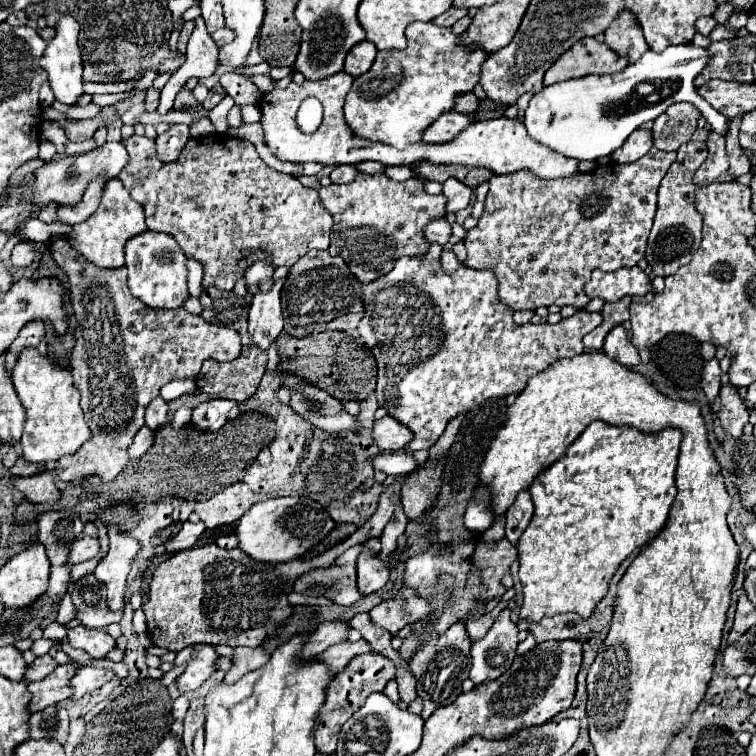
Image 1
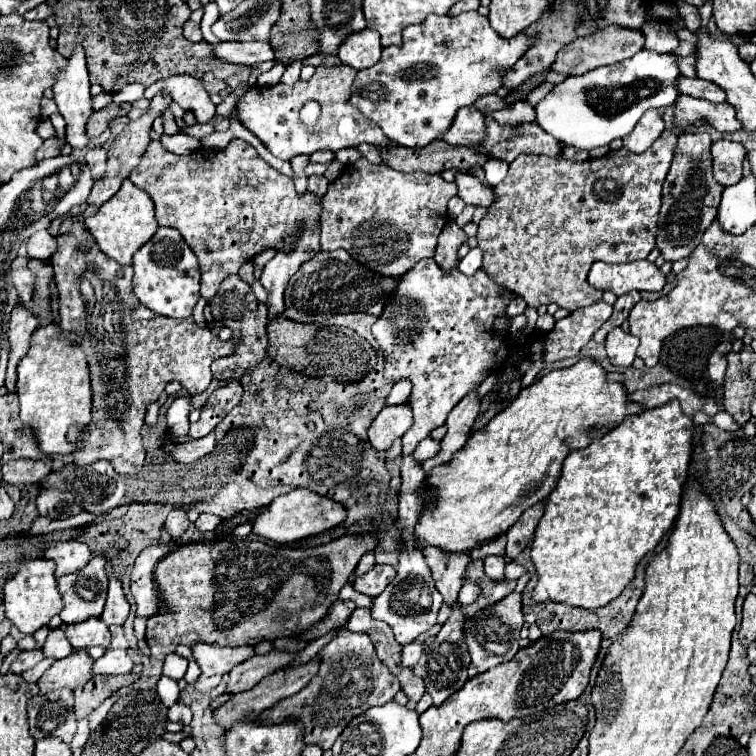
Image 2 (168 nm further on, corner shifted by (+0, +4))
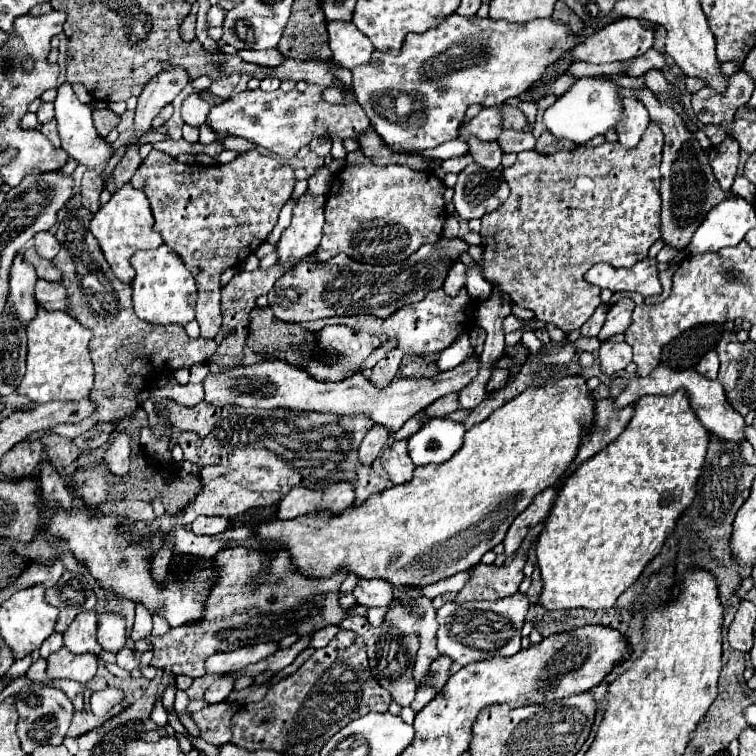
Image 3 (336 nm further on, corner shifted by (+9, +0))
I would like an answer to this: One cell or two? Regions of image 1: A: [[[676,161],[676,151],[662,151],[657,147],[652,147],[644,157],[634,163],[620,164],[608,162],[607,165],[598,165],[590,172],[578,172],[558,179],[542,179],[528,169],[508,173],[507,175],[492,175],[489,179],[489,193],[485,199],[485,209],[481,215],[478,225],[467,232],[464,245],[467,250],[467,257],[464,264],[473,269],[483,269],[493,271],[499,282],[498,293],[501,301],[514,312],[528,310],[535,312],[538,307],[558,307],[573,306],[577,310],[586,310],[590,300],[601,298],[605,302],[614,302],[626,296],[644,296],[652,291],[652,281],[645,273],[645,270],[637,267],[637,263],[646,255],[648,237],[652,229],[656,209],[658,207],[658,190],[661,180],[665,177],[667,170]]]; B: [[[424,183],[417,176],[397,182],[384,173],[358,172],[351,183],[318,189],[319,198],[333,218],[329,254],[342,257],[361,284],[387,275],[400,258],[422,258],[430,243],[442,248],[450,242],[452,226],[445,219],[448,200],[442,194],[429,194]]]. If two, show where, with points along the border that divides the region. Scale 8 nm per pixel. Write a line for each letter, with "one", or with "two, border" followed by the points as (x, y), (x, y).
A: two, border (636, 266), (622, 266), (612, 271), (597, 267), (583, 286), (590, 299)
B: two, border (444, 218), (436, 218), (423, 229), (424, 237), (429, 244)

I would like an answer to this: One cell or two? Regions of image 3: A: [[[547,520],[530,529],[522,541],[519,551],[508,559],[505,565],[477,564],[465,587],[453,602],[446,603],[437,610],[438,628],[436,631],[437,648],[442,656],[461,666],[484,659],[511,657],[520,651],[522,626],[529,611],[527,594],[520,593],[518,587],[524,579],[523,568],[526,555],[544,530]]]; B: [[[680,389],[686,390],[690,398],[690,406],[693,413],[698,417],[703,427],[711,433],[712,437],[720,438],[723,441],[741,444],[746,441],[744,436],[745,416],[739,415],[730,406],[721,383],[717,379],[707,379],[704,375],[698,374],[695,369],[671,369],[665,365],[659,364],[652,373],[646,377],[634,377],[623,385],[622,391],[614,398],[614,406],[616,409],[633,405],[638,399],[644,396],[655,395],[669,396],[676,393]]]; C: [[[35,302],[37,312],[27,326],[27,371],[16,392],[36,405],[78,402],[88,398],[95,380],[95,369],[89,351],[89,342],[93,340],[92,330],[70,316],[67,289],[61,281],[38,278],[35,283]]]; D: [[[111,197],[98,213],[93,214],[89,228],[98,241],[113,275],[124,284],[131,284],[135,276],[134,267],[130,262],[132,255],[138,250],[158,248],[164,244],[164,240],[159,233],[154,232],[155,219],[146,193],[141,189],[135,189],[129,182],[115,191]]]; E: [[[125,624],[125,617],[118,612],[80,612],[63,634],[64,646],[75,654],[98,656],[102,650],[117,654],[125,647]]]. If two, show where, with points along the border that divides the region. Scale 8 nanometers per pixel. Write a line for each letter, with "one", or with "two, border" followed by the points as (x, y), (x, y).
A: two, border (519, 592), (497, 600), (453, 602)
B: one
C: two, border (37, 306), (40, 305), (47, 310), (63, 310), (68, 312)
D: one
E: two, border (99, 614), (97, 616), (96, 640), (102, 649)

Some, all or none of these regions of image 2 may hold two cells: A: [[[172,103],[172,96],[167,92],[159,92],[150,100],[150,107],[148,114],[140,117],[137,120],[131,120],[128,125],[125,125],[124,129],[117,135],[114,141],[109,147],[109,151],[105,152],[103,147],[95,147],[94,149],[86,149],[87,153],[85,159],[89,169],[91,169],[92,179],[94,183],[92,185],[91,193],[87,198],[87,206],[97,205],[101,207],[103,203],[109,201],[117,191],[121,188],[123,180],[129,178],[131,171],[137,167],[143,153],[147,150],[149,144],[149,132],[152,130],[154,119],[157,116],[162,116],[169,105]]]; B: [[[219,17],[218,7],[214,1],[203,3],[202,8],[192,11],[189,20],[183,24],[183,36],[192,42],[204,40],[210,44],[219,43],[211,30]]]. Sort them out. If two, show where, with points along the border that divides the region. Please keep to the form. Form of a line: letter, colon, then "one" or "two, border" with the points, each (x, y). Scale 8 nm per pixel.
A: two, border (106, 152), (104, 172), (94, 180)
B: two, border (202, 8), (203, 14), (199, 29), (203, 39)

